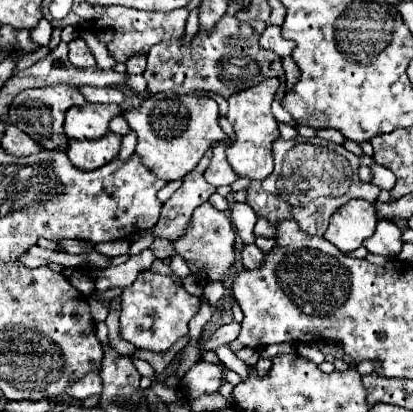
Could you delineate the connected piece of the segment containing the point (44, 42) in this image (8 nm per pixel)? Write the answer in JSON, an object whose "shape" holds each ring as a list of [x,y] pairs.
{"shape":[[[42,19],[42,21],[30,31],[30,39],[34,39],[34,43],[40,45],[40,47],[48,47],[50,35],[52,35],[52,25],[50,25],[46,19]]]}

